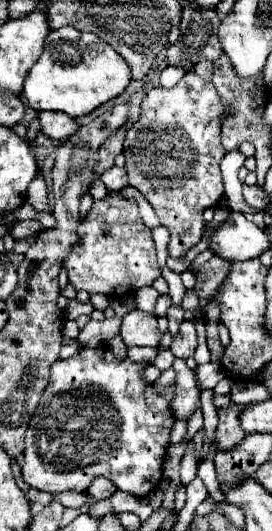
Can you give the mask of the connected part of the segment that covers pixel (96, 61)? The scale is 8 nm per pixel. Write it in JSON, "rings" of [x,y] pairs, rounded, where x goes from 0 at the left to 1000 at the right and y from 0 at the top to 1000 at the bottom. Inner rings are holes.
{"rings":[[[228,49],[176,60],[162,98],[88,154],[88,181],[125,207],[221,207],[294,222],[456,173],[478,151],[471,121],[404,83],[353,64]]]}

